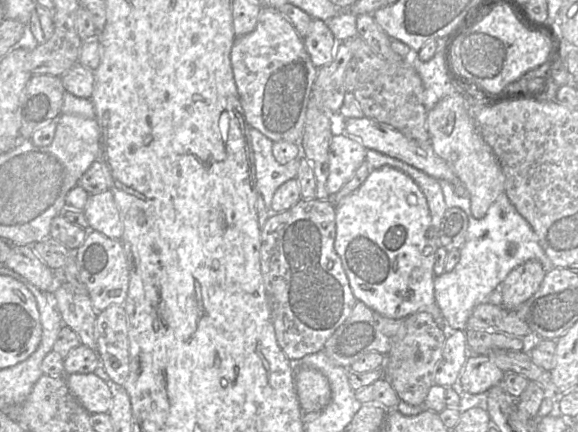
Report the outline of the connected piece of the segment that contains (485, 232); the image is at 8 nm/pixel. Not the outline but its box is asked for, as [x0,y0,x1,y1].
[434,181,553,330]

